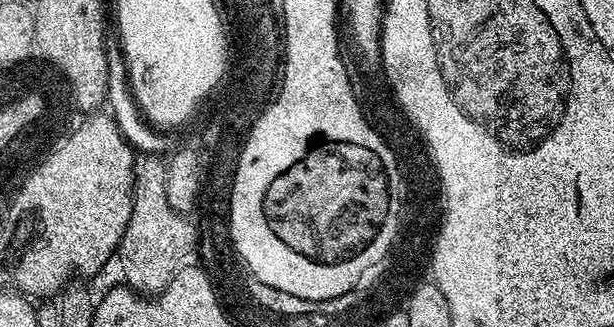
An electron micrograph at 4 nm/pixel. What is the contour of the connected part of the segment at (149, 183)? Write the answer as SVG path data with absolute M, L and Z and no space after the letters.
M140 155L135 162L133 214L117 249L117 261L126 287L140 294L164 292L173 278L197 252L197 228L184 213L169 206L167 175L154 155Z

